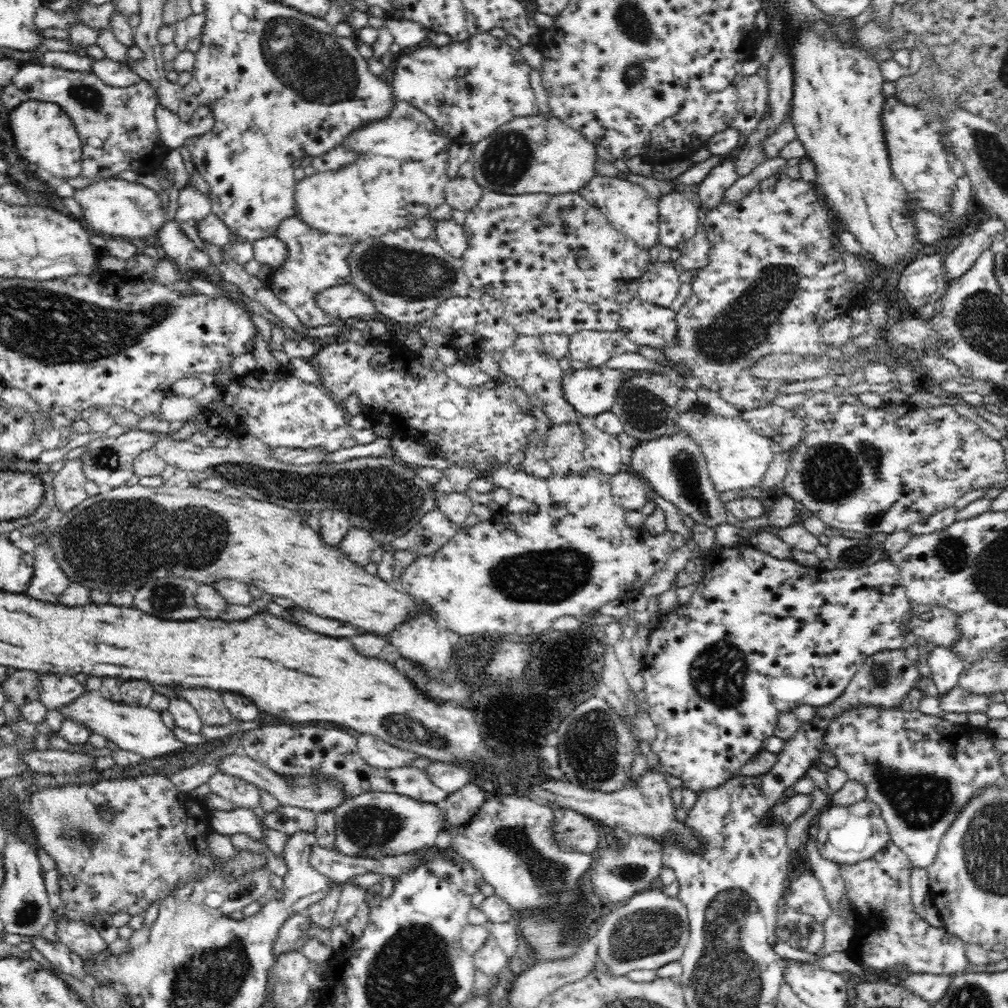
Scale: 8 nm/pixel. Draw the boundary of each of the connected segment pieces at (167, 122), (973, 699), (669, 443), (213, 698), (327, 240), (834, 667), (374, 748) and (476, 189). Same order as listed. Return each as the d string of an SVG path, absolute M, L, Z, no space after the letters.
M160 104L157 106L155 114L161 143L169 150L179 150L190 138L202 136L208 130L212 130L212 126L214 126L212 118L206 122L204 120L202 122L194 122L194 120L186 122L179 117L178 113L172 112Z
M958 686L938 699L939 705L944 712L967 712L968 714L974 712L986 714L990 704L996 703L989 696L970 693Z
M681 434L642 441L628 455L629 470L646 480L653 491L680 509L682 514L712 529L726 523L727 508L714 489L706 472L706 459L694 439Z
M170 686L173 696L188 701L202 719L203 724L224 726L234 718L226 708L220 693L210 688L186 688L185 686Z
M296 216L280 222L273 236L284 241L288 254L280 266L272 267L270 275L273 282L268 284L269 290L272 290L280 302L287 304L298 315L302 324L310 328L343 322L324 312L317 305L315 298L328 288L351 282L353 272L350 270L348 257L354 245L360 240L311 229Z
M747 551L747 555L738 556L734 560L712 556L706 560L704 566L704 578L692 587L690 600L671 610L668 618L660 620L660 626L651 632L649 648L642 660L643 691L650 706L647 712L656 725L656 735L650 742L650 749L658 756L666 774L679 778L682 780L682 788L693 790L696 794L724 784L751 758L754 759L761 752L766 740L773 736L782 714L792 713L801 704L816 708L832 704L846 690L852 677L869 657L881 650L904 649L909 644L902 638L902 622L909 612L910 600L902 584L898 566L889 558L864 568L827 570L822 565L798 565L793 558L786 560L768 556L762 551Z
M358 733L356 747L360 756L370 766L380 769L394 769L410 766L418 755L388 744L386 741L371 734Z
M456 176L450 178L444 186L445 202L451 207L458 210L470 210L472 204L479 200L480 194L484 192L474 178Z

